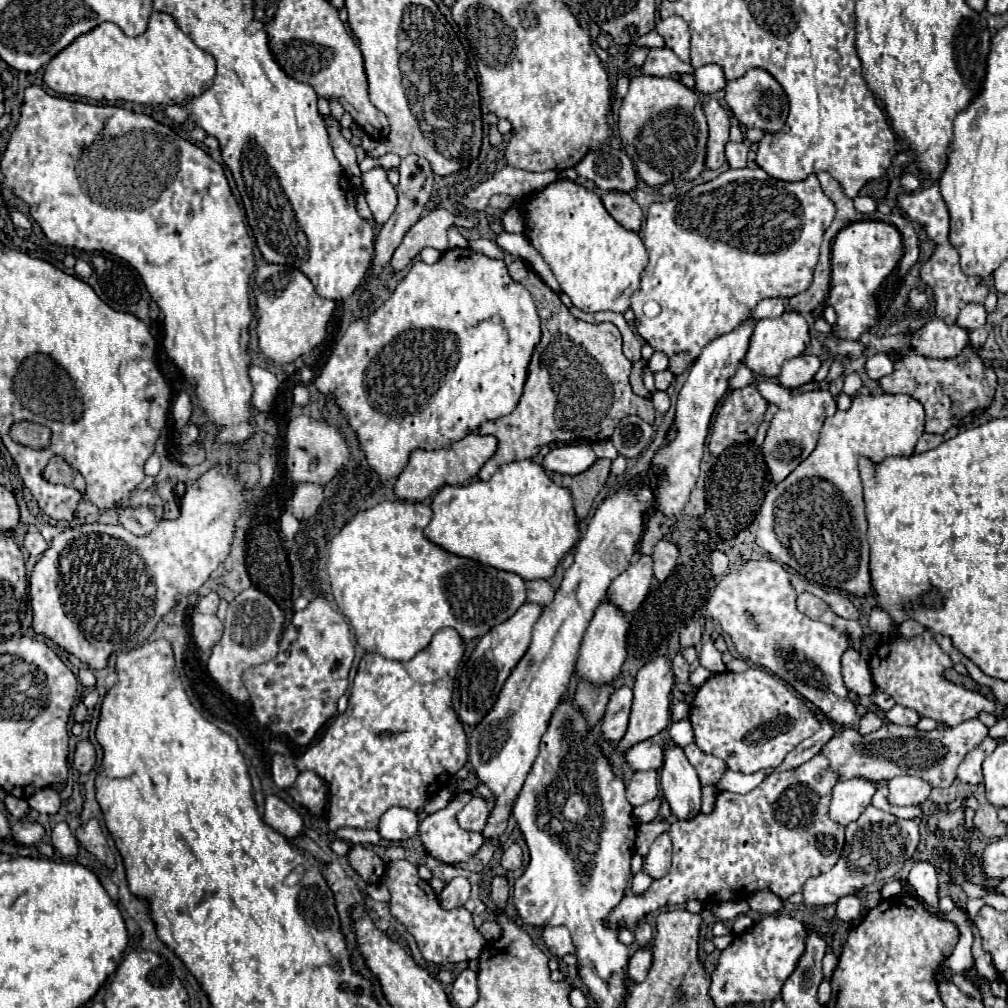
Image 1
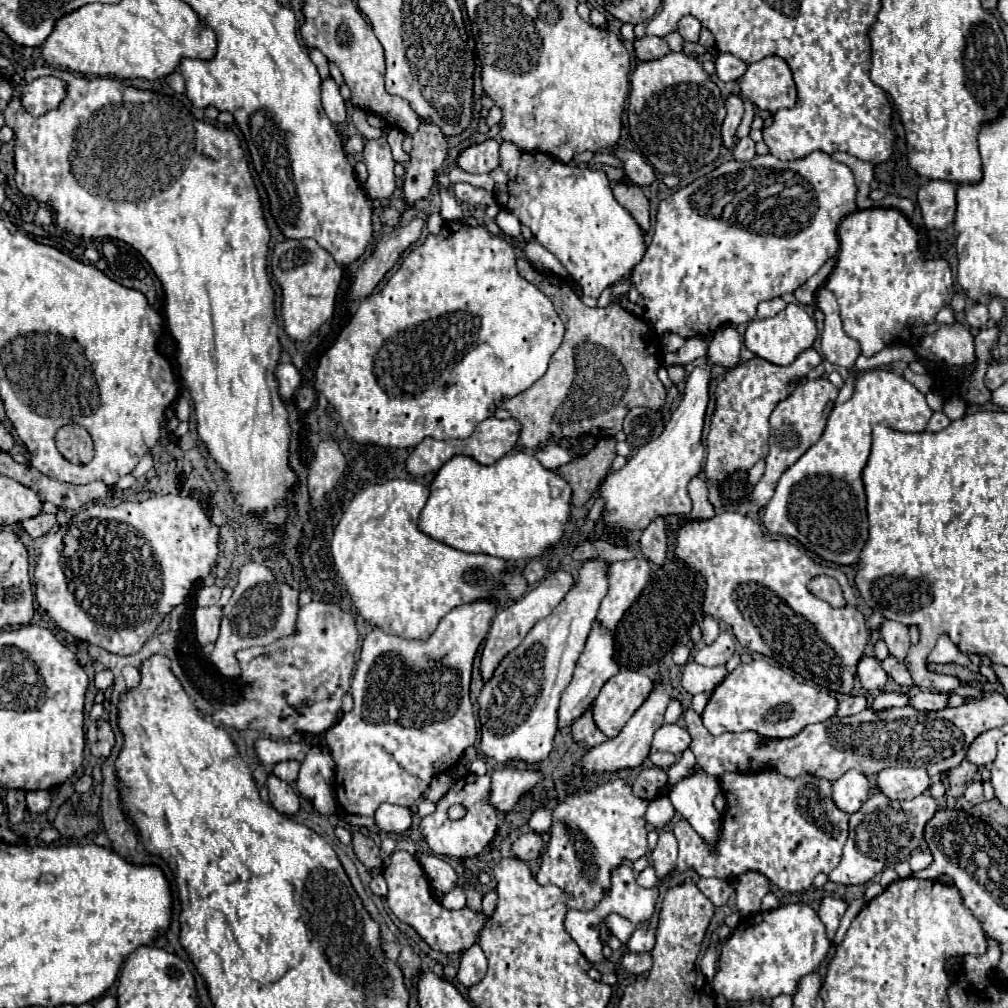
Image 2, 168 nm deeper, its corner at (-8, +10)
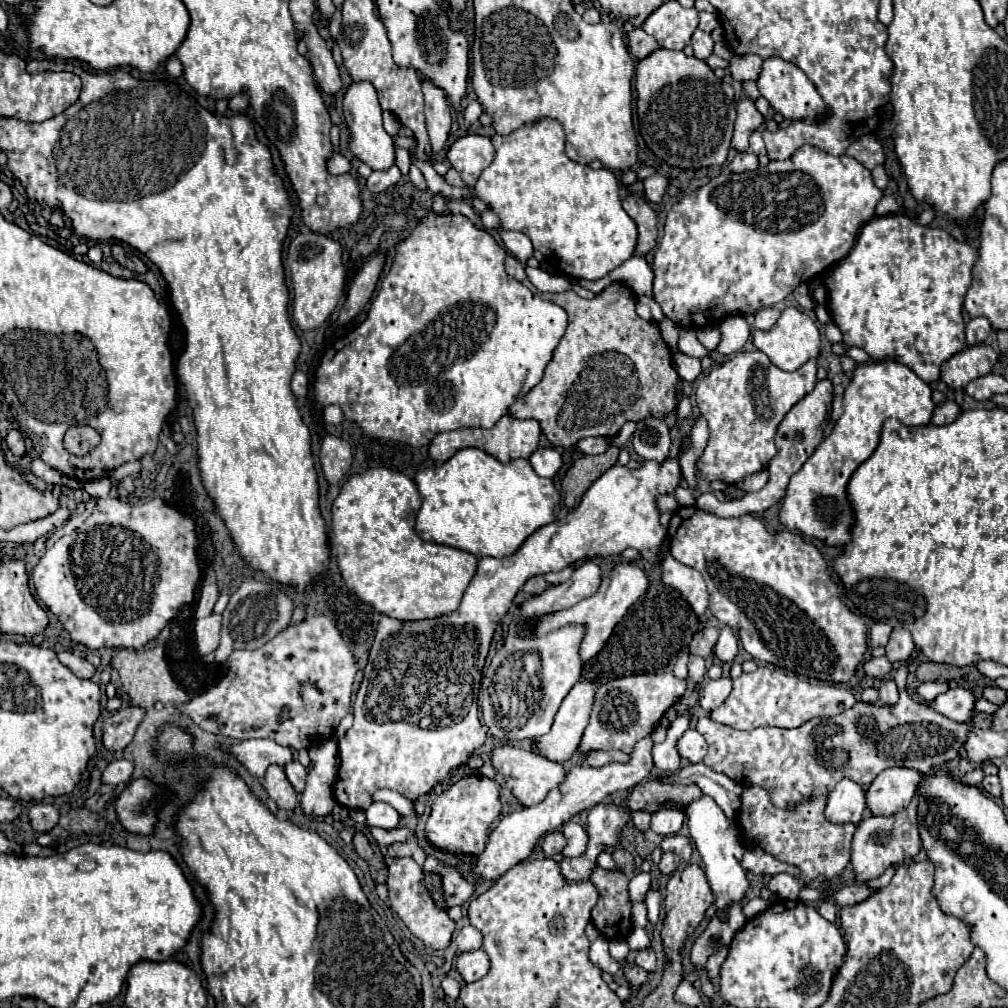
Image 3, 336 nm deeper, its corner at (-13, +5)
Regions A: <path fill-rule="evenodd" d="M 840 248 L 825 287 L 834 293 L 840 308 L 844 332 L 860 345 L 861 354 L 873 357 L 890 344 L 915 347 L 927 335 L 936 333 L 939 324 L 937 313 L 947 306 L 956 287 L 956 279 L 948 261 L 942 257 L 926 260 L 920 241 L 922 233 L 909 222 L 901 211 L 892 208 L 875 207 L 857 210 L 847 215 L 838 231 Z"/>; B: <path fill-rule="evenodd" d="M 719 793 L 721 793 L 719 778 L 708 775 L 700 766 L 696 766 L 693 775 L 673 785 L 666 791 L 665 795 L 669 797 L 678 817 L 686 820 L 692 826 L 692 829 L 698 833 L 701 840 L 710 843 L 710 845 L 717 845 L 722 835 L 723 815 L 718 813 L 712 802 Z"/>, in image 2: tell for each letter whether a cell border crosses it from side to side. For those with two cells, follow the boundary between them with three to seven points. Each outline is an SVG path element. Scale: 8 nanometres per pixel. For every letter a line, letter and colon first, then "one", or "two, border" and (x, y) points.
A: one
B: one

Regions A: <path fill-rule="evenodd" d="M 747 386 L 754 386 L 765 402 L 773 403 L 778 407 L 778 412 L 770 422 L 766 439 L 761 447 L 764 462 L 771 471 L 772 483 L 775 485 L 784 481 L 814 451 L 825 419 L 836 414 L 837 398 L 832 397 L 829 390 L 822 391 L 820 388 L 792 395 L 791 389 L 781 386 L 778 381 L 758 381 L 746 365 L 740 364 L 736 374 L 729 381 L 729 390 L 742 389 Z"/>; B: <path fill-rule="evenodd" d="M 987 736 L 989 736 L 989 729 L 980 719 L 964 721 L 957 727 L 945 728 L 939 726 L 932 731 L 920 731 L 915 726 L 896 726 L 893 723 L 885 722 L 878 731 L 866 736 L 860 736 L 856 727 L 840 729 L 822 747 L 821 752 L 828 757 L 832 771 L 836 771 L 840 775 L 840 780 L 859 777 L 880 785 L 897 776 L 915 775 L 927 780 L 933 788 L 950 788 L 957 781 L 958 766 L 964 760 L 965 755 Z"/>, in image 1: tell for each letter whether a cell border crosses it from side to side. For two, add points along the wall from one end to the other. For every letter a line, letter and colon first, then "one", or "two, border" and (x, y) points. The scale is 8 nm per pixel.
A: one
B: one

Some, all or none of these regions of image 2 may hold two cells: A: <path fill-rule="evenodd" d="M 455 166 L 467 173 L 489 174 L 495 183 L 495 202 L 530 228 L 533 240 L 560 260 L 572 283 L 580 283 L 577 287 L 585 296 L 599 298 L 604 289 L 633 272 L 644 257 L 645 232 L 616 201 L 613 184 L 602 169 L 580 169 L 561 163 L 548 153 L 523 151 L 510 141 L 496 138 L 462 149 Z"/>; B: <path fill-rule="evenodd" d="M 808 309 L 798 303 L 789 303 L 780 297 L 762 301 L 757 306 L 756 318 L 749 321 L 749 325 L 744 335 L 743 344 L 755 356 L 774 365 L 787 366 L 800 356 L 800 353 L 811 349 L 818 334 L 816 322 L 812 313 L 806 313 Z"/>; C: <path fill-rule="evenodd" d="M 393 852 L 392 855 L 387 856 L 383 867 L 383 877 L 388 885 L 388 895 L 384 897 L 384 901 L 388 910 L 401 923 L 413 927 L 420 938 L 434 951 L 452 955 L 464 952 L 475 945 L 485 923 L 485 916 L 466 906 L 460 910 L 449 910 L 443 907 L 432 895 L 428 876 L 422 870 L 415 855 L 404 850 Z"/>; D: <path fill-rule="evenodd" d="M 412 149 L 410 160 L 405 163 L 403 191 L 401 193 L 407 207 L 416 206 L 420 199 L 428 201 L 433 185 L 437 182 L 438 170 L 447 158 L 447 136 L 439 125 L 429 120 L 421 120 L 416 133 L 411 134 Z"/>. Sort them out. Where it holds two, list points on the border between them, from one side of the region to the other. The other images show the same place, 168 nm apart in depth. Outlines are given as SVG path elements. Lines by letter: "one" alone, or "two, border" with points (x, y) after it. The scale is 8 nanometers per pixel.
A: two, border (500, 141), (498, 143), (498, 162), (489, 174)
B: two, border (786, 303), (781, 310), (772, 316), (756, 318)
C: one
D: one

